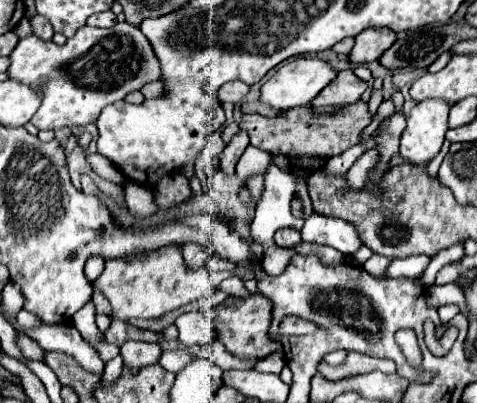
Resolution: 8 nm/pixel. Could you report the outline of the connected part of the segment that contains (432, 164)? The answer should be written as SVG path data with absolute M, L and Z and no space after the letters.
M445 140L440 153L432 161L430 161L429 164L426 165L425 168L429 173L430 177L435 178L437 176L439 167L446 153L448 152L450 145L451 143L448 140Z

